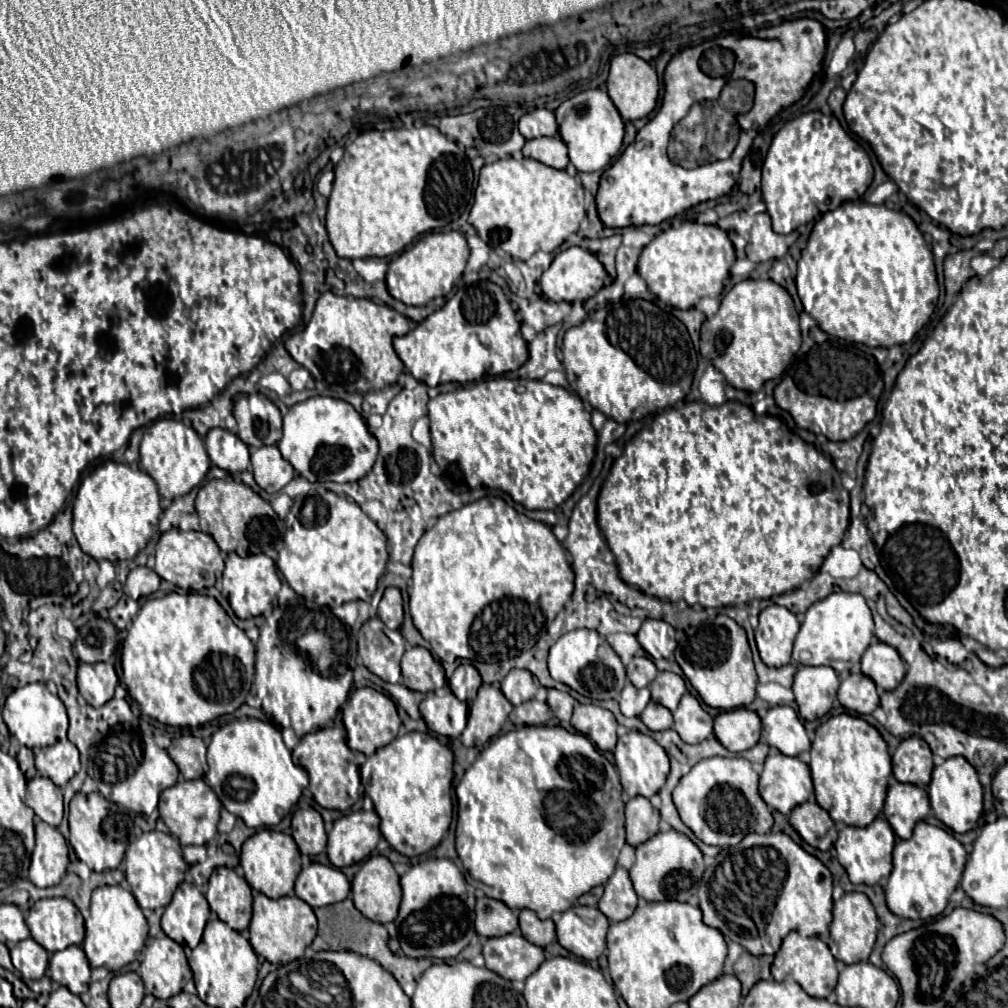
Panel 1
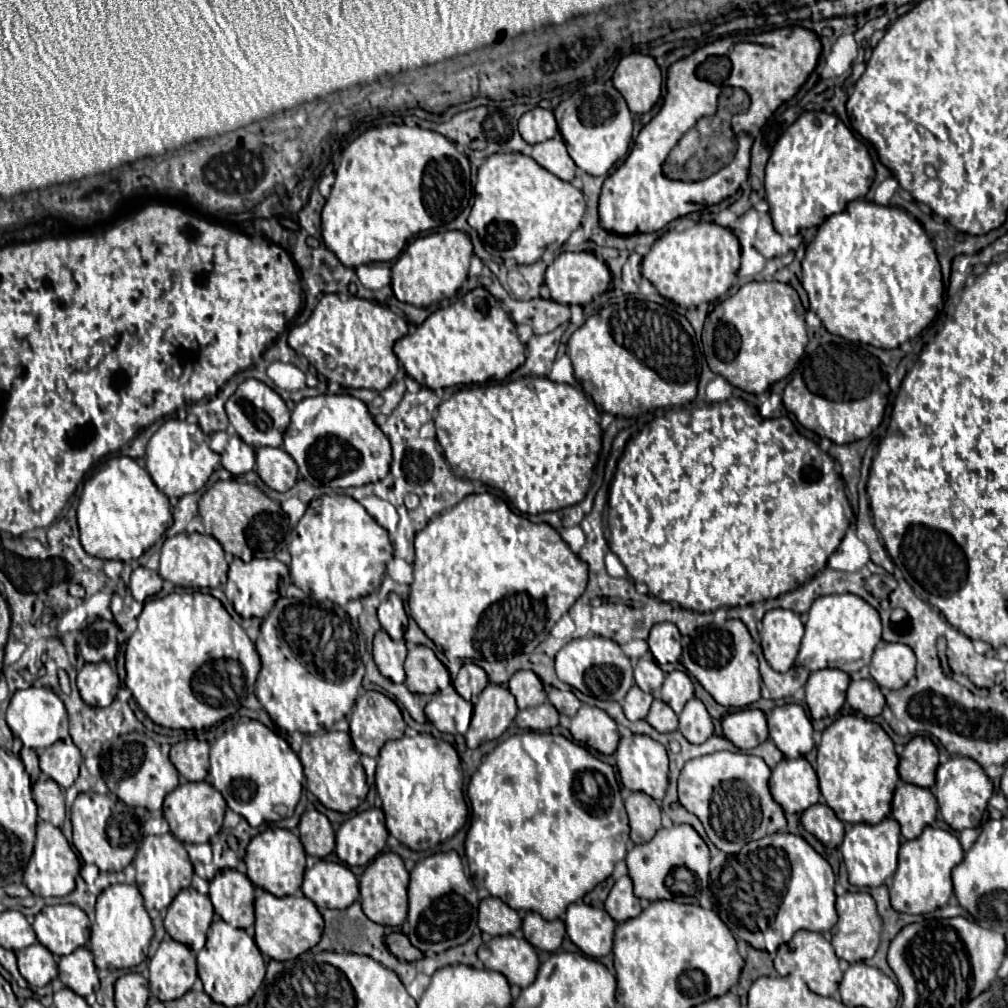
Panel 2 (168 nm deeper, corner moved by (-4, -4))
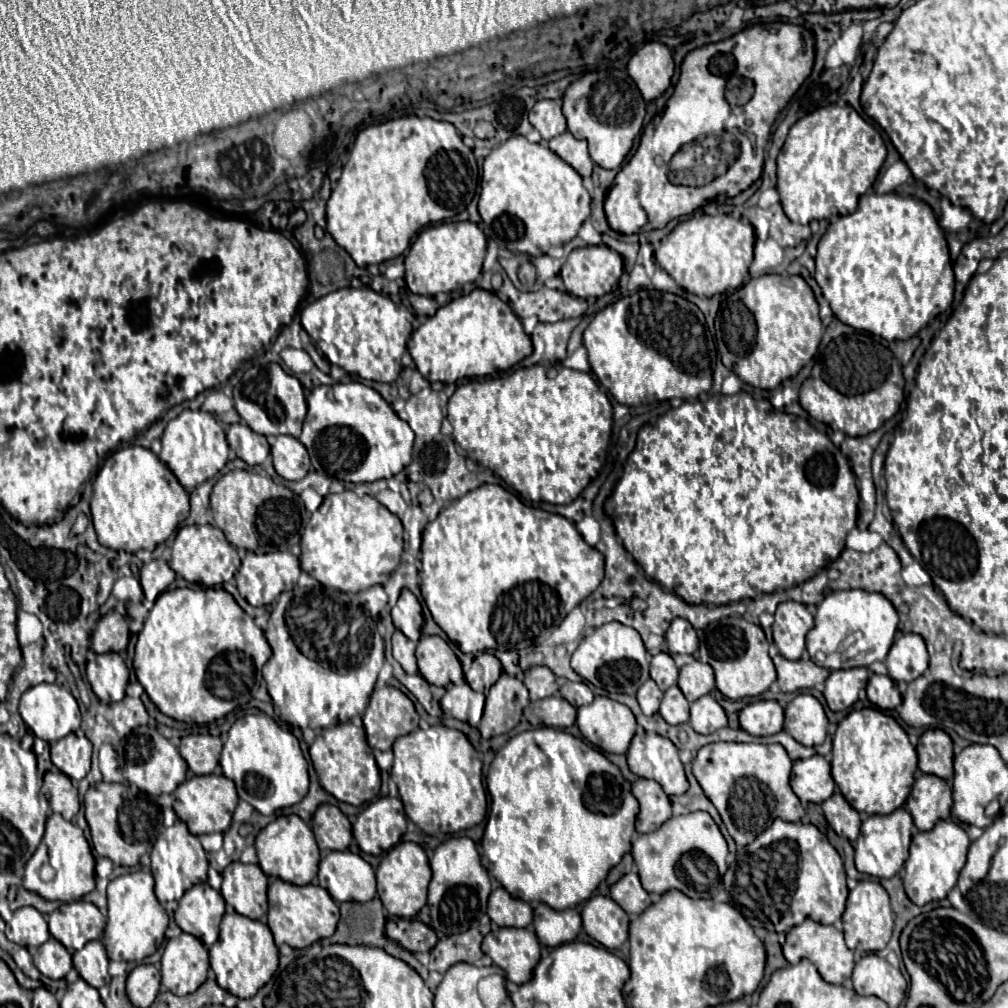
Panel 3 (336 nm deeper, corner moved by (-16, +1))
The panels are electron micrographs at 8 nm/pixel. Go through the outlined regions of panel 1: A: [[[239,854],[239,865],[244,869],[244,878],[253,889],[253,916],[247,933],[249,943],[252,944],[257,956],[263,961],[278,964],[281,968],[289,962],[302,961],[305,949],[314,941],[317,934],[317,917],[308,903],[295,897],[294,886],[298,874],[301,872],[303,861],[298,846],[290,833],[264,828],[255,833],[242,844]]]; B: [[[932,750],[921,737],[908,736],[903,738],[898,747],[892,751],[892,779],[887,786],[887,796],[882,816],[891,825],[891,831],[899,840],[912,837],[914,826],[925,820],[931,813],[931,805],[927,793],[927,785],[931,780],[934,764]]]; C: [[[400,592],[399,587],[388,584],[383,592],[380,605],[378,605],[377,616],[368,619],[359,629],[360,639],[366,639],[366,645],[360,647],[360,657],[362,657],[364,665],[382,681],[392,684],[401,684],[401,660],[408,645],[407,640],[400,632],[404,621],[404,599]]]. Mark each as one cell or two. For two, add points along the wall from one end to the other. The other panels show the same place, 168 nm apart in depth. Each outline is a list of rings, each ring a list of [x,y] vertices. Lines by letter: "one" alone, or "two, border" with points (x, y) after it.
A: two, border (254, 893), (261, 892), (272, 898), (293, 894)
B: two, border (892, 779), (909, 783), (926, 788)
C: two, border (376, 616), (389, 628), (399, 630)

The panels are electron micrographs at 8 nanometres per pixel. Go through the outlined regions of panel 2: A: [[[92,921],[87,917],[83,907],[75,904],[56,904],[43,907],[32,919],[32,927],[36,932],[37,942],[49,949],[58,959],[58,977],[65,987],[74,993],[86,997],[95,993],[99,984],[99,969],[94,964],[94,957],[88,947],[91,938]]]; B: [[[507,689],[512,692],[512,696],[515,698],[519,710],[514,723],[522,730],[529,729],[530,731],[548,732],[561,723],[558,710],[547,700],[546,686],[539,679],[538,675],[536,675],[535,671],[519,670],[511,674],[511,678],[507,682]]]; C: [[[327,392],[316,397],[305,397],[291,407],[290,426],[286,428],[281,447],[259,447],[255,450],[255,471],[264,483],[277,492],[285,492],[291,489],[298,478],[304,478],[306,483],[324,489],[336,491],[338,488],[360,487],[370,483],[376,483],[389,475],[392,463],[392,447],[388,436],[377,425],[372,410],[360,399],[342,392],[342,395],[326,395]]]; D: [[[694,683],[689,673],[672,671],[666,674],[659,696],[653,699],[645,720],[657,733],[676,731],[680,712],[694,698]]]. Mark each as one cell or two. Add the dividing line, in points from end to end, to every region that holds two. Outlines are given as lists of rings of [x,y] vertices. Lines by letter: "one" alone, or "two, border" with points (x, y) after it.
A: two, border (87, 946), (79, 946), (72, 952), (63, 954), (58, 959)
B: two, border (546, 700), (532, 706), (519, 711)
C: two, border (282, 446), (293, 458), (300, 476)
D: two, border (659, 695), (668, 705), (677, 715)

